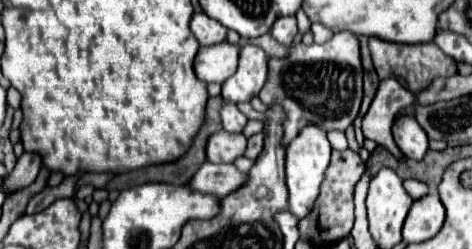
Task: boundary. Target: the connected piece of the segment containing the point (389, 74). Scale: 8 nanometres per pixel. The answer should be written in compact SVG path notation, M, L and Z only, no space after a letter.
M368 38L368 48L372 54L374 68L378 72L378 78L396 78L400 84L404 84L412 92L420 92L426 88L432 78L436 76L452 76L456 74L456 62L440 52L434 42L424 42L424 44L396 44L396 42L386 42L380 38Z

